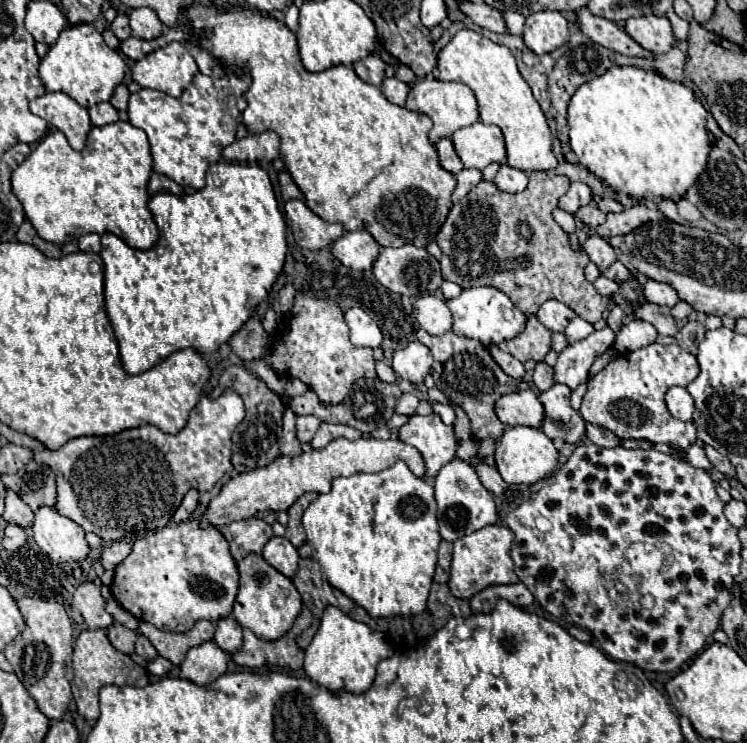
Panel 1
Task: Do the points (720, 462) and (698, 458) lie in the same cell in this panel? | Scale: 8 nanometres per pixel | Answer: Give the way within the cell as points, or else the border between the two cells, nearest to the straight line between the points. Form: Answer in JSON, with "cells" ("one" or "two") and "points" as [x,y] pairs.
{"cells":"two","points":[[704,448],[704,451],[706,452],[706,457],[708,457],[710,463],[712,463],[712,465],[714,466],[714,473]]}

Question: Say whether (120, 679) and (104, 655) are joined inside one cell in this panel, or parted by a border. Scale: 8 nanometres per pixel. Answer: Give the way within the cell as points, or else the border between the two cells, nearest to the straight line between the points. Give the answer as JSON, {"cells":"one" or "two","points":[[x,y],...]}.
{"cells":"one","points":[[108,662]]}

